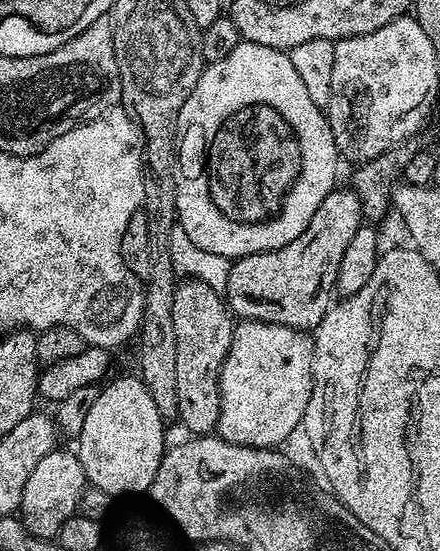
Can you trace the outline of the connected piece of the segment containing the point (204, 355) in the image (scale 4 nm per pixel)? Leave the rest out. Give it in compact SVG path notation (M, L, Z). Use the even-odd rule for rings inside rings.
M187 277L176 286L173 297L173 329L177 332L177 401L179 402L180 424L188 427L192 436L212 434L219 425L219 371L229 353L233 315L226 298L218 290L210 287L205 280Z

